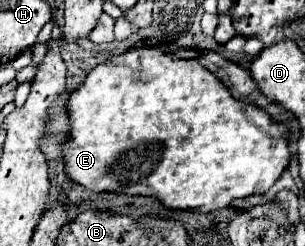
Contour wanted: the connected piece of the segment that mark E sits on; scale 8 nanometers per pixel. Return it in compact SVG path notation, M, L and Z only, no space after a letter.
M131 48L121 56L113 56L107 62L95 66L83 84L69 96L67 100L67 112L69 112L69 136L67 144L61 146L63 158L65 158L65 174L73 182L93 190L93 192L117 192L117 194L129 194L129 196L153 196L161 200L171 210L197 210L205 208L205 212L213 212L219 208L227 208L237 198L247 198L251 194L265 194L283 174L283 170L289 164L289 134L283 128L283 124L273 124L269 120L269 114L253 104L245 104L235 100L225 84L211 74L207 68L203 68L197 60L179 60L171 54L163 54L159 48Z

